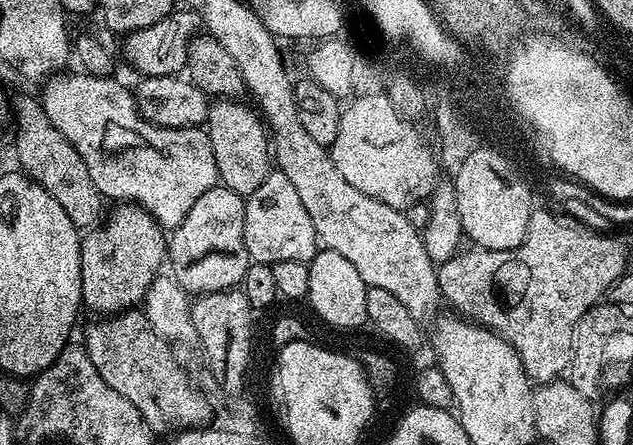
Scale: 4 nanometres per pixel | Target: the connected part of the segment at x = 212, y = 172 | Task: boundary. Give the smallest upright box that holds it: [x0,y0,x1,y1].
[41,70,220,230]

